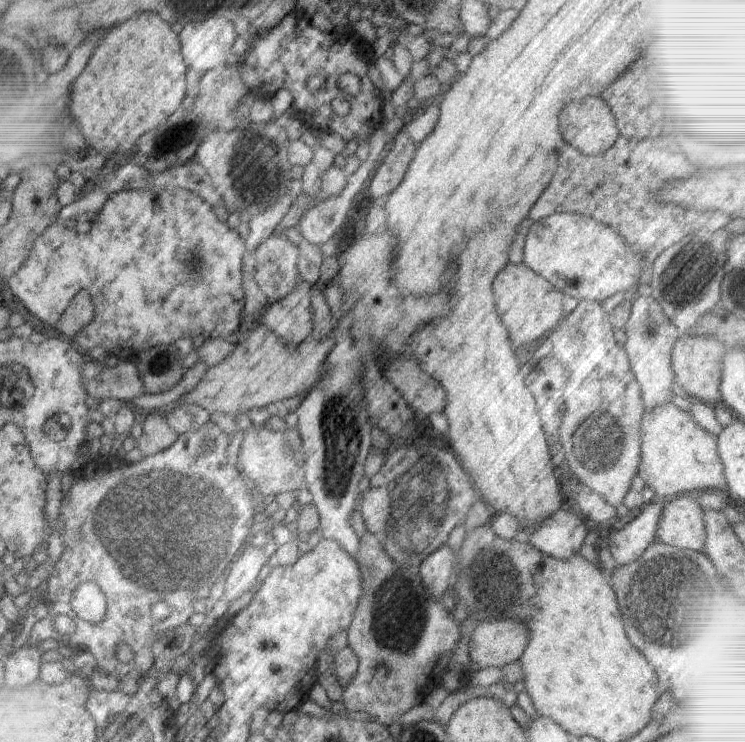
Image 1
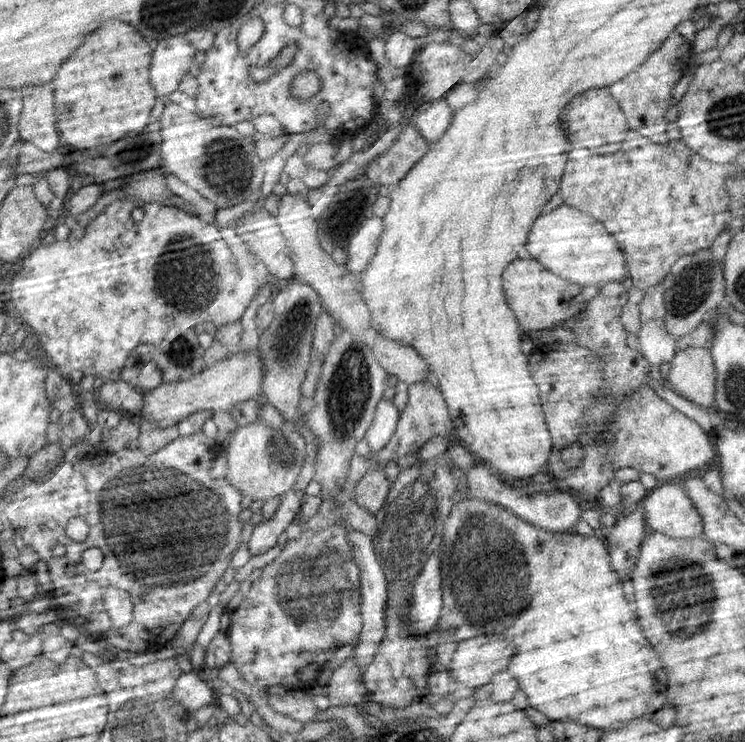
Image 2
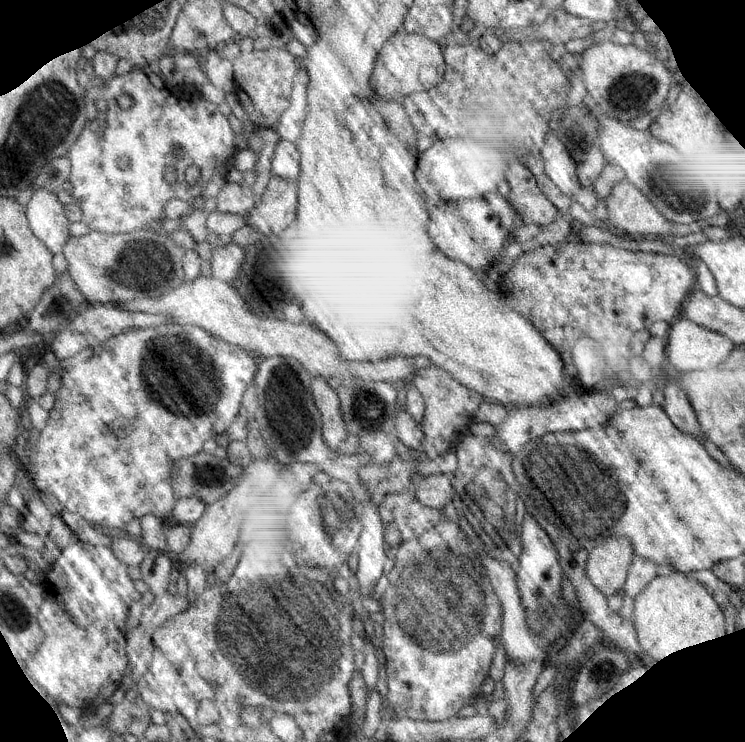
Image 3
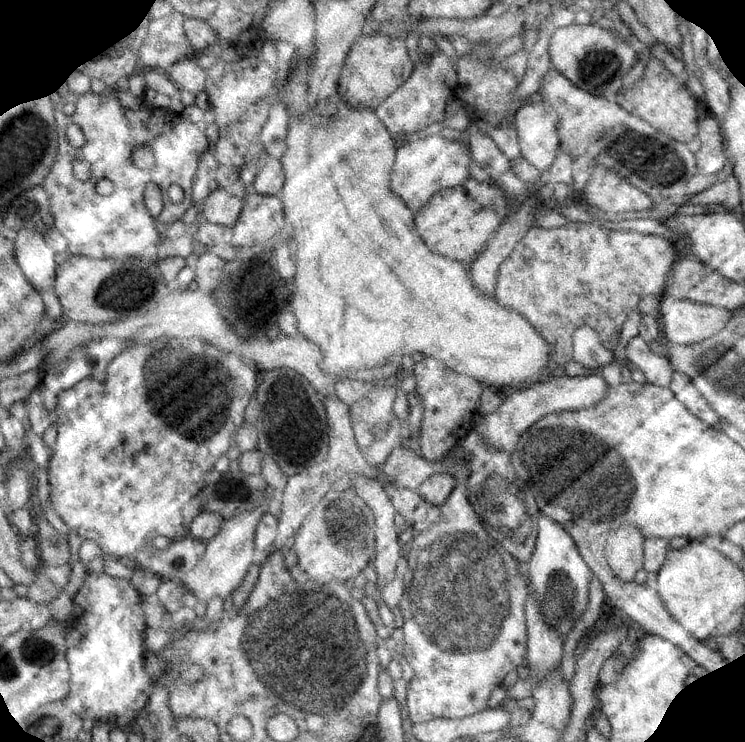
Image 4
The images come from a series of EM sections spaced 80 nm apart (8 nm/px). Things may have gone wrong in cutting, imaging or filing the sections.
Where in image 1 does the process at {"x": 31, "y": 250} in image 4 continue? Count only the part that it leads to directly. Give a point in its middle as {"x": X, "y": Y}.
{"x": 206, "y": 45}

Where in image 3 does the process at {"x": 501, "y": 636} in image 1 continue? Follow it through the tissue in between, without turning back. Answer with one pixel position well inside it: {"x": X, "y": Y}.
{"x": 607, "y": 564}

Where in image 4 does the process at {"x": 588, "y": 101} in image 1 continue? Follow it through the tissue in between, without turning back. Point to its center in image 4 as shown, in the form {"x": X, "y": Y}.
{"x": 376, "y": 68}

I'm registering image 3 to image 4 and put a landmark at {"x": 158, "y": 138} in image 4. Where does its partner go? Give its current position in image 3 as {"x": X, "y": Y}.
{"x": 181, "y": 119}

